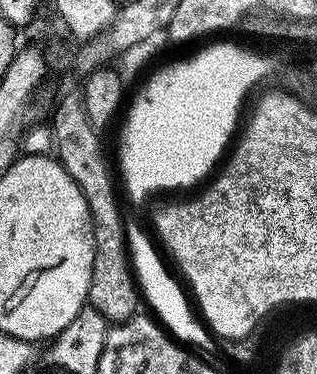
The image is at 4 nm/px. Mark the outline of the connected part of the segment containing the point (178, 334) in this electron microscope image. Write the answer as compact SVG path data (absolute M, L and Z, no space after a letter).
M132 226L127 232L127 245L137 280L137 286L142 298L145 300L146 306L148 303L148 305L152 307L150 310L153 312L154 318L158 320L176 340L182 341L187 345L196 343L199 347L209 346L211 339L213 340L212 332L197 318L188 296L185 294L185 291L185 296L183 296L183 291L179 288L180 280L178 278L175 280L174 277L167 272L167 267L163 264L164 256L162 254L159 256L158 253L155 252L155 247L151 244L150 237L147 236L141 228L134 228Z

